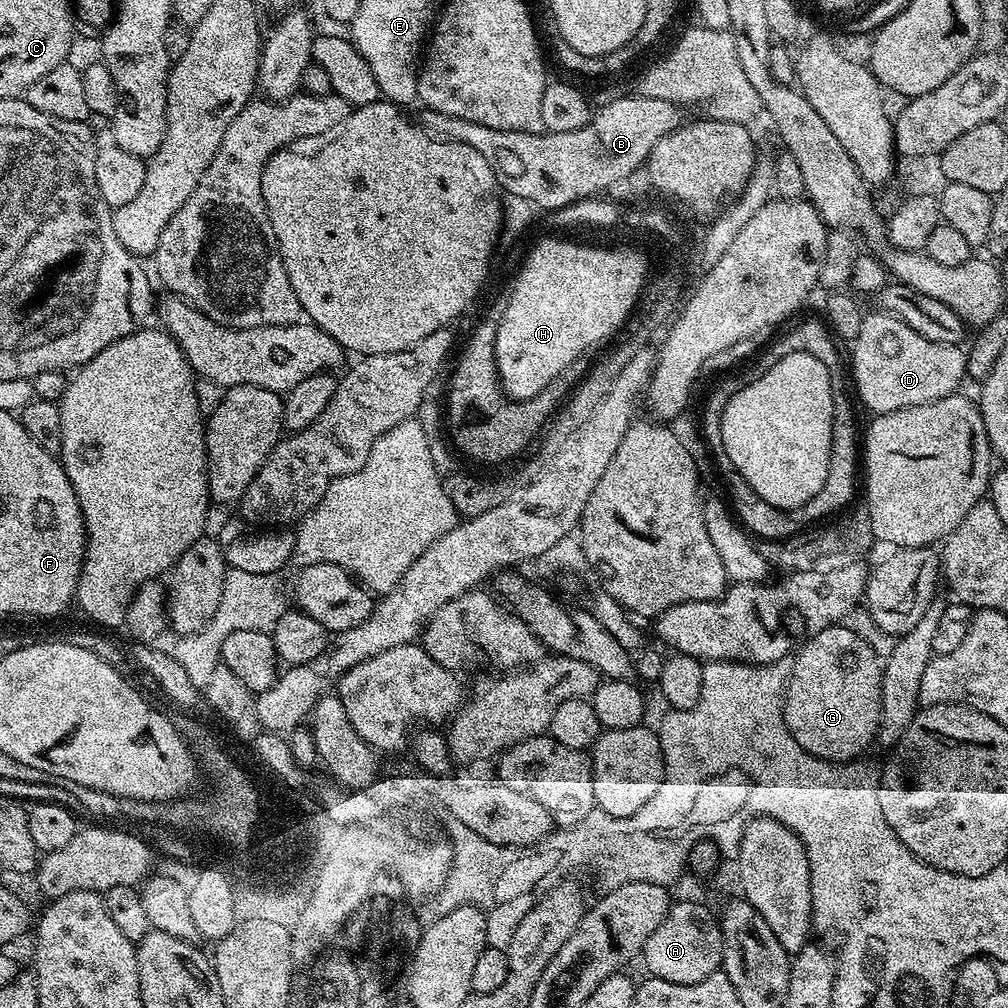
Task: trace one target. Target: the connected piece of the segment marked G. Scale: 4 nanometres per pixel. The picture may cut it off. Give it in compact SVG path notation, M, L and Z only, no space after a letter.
M833 626L822 630L818 634L808 637L799 645L798 651L791 657L790 671L788 673L788 683L784 689L782 703L784 706L784 721L790 730L790 734L794 738L794 742L798 742L798 746L802 746L802 750L806 750L811 756L817 756L818 759L825 762L831 760L852 760L855 756L860 756L868 748L871 740L877 739L880 731L880 711L882 710L882 667L881 657L876 657L876 652L855 632L852 628L844 628L845 626Z

